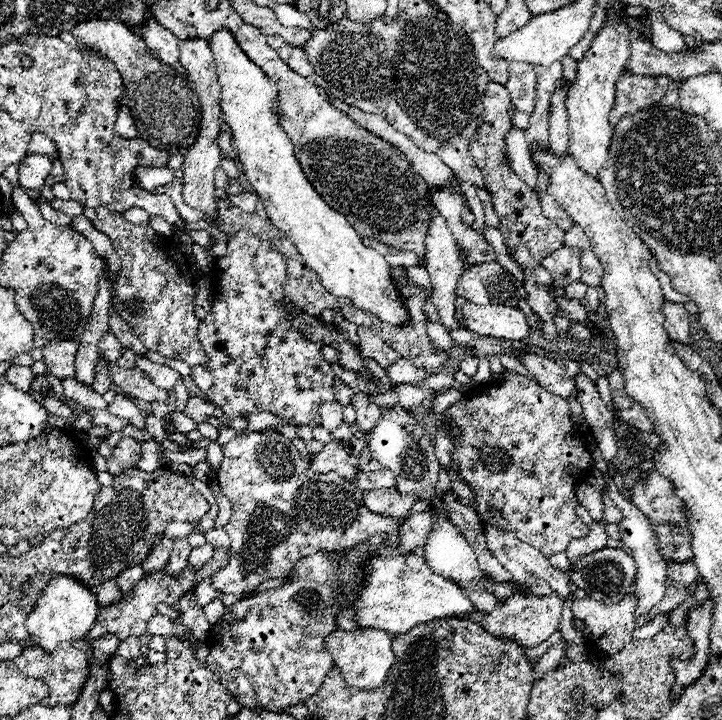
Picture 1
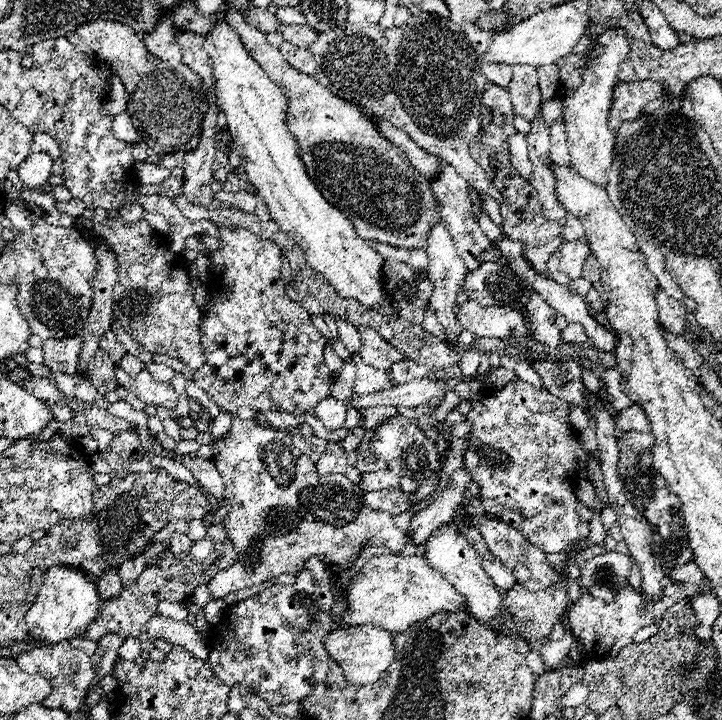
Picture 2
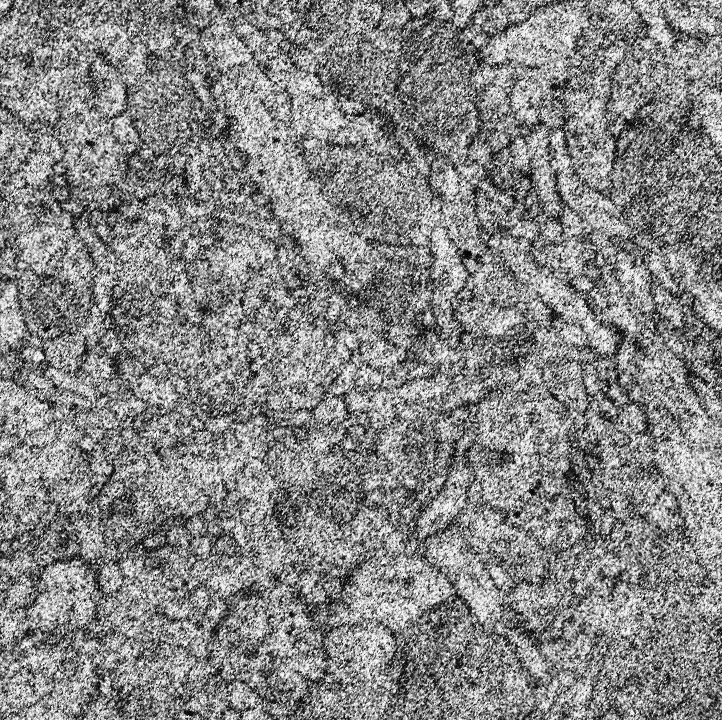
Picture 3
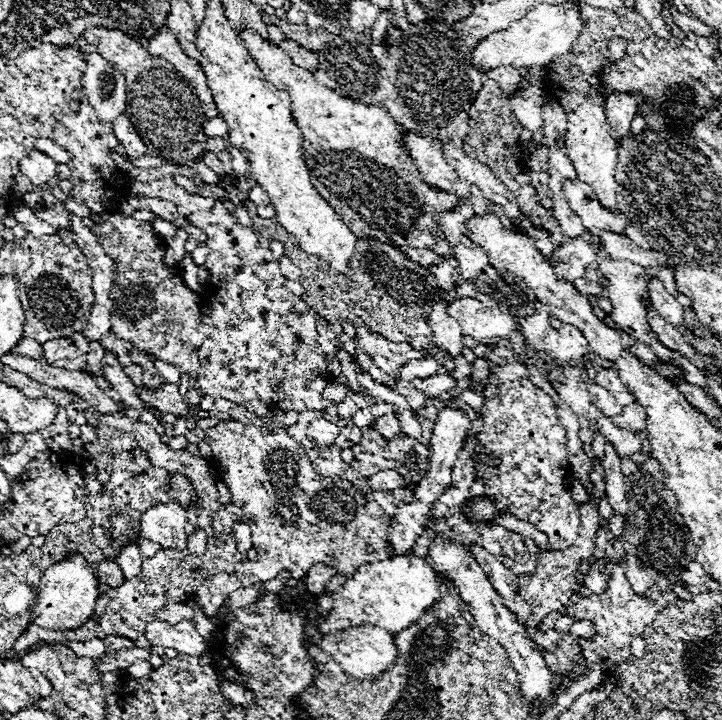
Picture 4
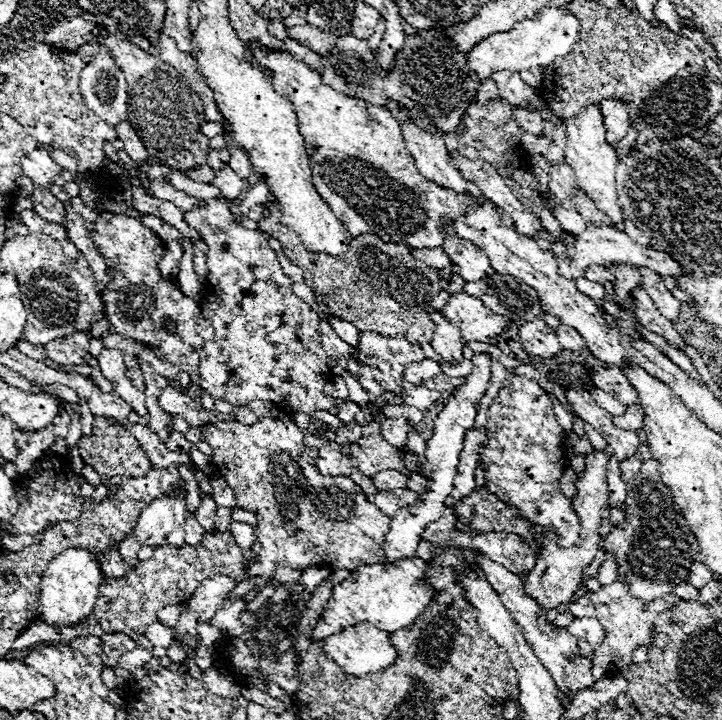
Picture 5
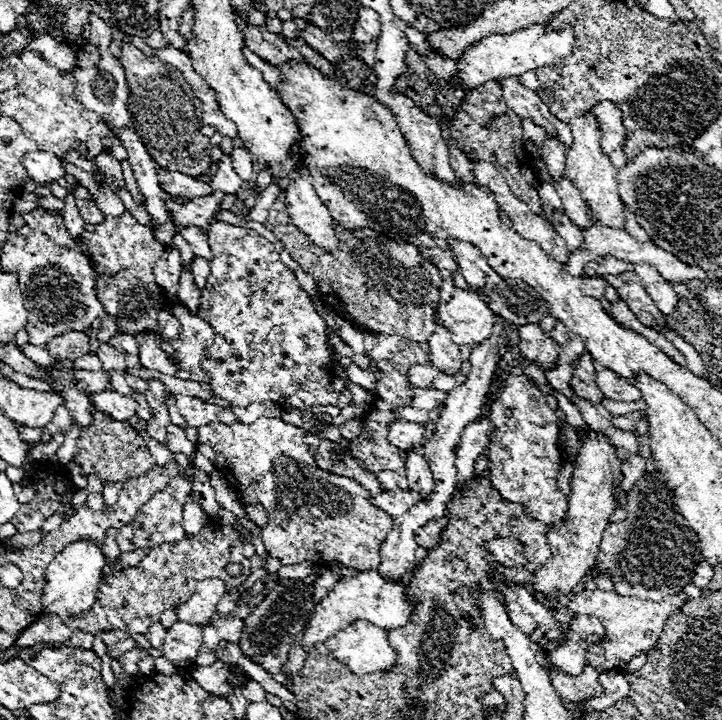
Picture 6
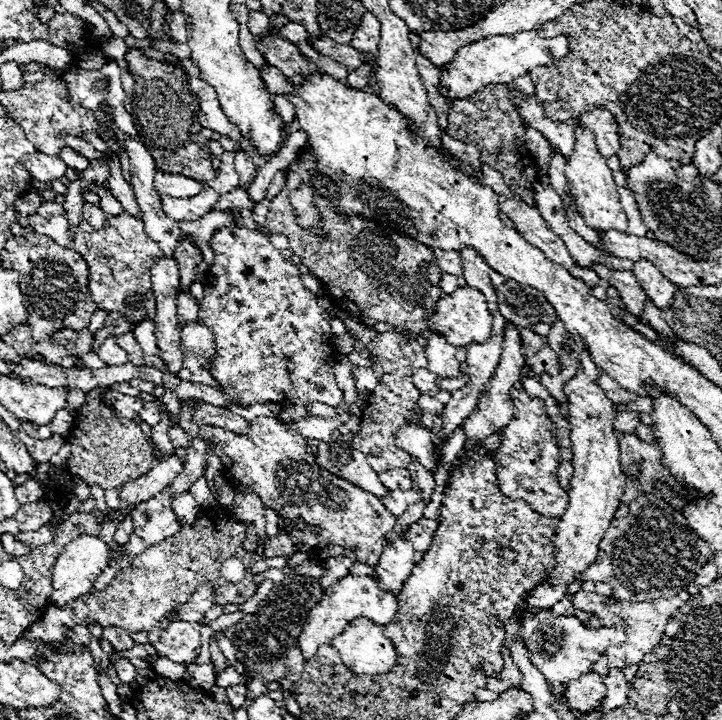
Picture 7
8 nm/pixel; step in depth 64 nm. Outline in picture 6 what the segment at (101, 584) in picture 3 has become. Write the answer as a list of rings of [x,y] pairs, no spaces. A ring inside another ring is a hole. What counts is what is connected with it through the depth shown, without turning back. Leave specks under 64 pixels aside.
[[[116,530],[106,532],[106,542],[104,542],[104,546],[102,546],[102,552],[104,552],[108,564],[118,562],[118,556],[120,556],[120,548],[118,548],[118,544],[116,544],[114,538],[116,538]]]

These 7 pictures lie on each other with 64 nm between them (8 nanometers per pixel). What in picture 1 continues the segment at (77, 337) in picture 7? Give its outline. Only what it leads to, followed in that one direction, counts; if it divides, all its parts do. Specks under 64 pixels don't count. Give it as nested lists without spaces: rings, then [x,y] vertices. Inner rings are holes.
[[[50,340],[42,348],[42,360],[48,366],[48,372],[56,378],[72,378],[74,376],[74,360],[78,352],[76,340]]]

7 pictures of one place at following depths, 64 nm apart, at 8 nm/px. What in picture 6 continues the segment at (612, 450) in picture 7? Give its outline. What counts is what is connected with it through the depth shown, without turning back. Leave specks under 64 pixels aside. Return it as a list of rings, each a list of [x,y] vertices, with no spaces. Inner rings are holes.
[[[582,354],[578,364],[576,364],[576,372],[572,376],[572,390],[576,396],[588,398],[594,404],[600,404],[602,400],[602,390],[596,386],[596,370],[594,370],[594,362],[588,354]],[[592,432],[582,434],[584,446],[580,448],[580,454],[574,460],[574,476],[572,476],[572,492],[568,496],[568,512],[566,512],[566,524],[558,524],[550,528],[548,532],[548,546],[552,552],[552,558],[538,566],[534,572],[534,580],[528,586],[530,594],[554,594],[554,602],[562,596],[568,596],[574,586],[584,578],[588,568],[594,564],[598,552],[600,552],[600,540],[602,532],[606,530],[610,522],[610,514],[616,508],[616,496],[612,492],[612,480],[622,482],[620,462],[614,454],[614,448],[610,446],[608,438],[604,434]]]

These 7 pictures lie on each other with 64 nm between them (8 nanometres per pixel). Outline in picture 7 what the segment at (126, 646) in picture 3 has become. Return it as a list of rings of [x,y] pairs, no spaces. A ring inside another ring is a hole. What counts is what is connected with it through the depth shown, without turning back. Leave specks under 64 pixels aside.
[[[120,658],[116,664],[116,674],[122,680],[122,684],[130,684],[136,676],[136,668],[132,666],[132,662],[128,658]]]

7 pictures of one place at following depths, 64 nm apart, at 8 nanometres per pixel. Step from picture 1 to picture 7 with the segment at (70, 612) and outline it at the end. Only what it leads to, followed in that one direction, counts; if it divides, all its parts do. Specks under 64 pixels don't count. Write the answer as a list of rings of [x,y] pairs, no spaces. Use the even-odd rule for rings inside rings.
[[[82,534],[76,540],[72,540],[70,544],[66,544],[60,552],[60,556],[56,558],[54,566],[52,566],[52,594],[48,598],[50,606],[62,608],[68,602],[84,596],[90,592],[90,588],[94,586],[94,582],[98,580],[98,576],[102,574],[102,570],[110,564],[112,560],[112,552],[108,550],[106,542],[100,540],[98,536],[92,534]]]

